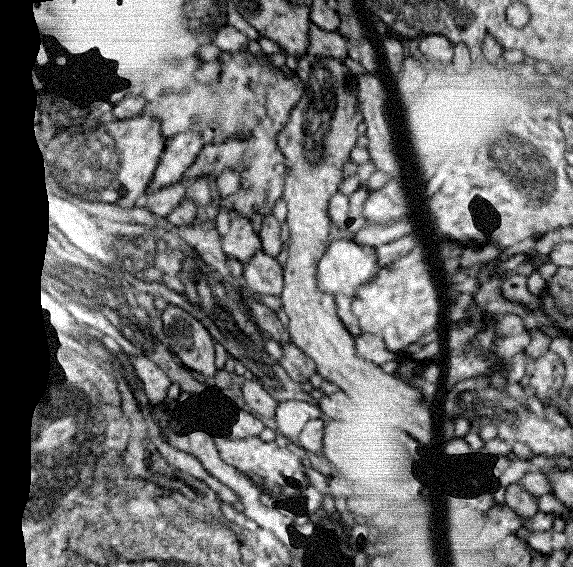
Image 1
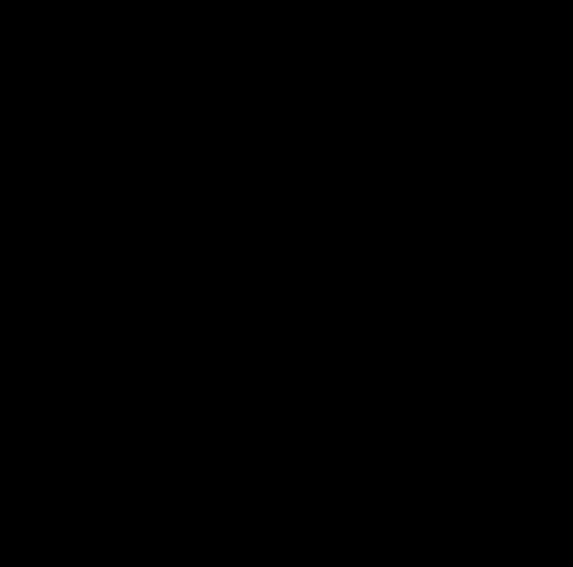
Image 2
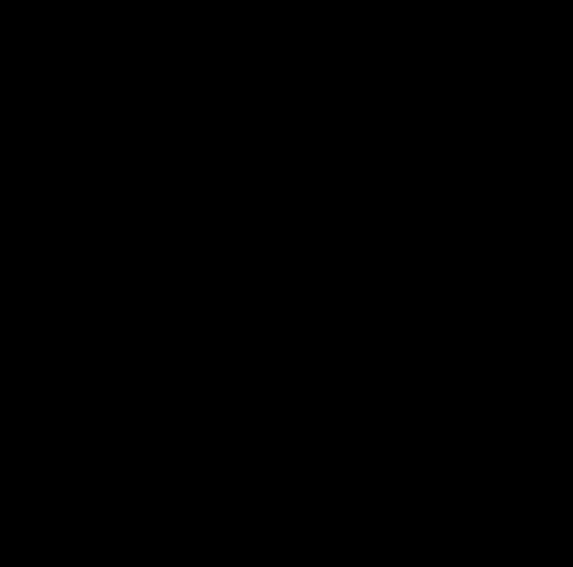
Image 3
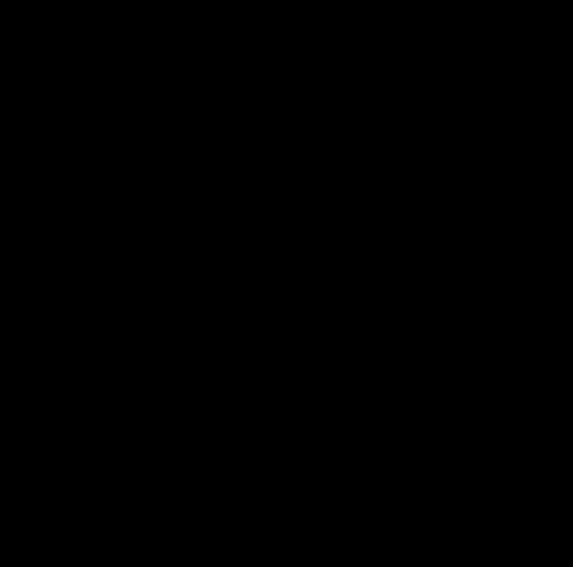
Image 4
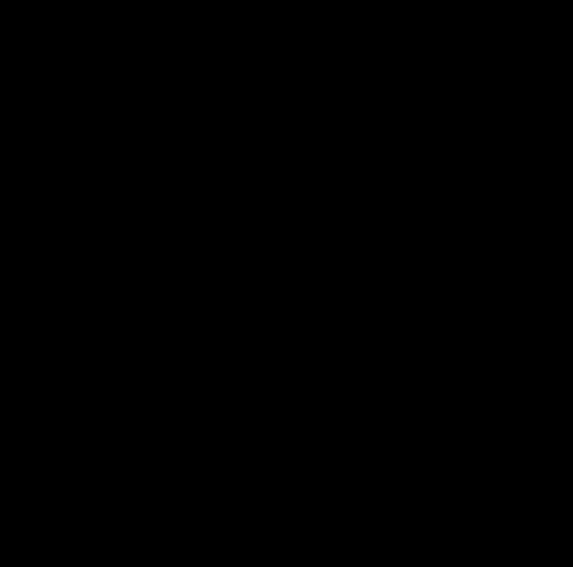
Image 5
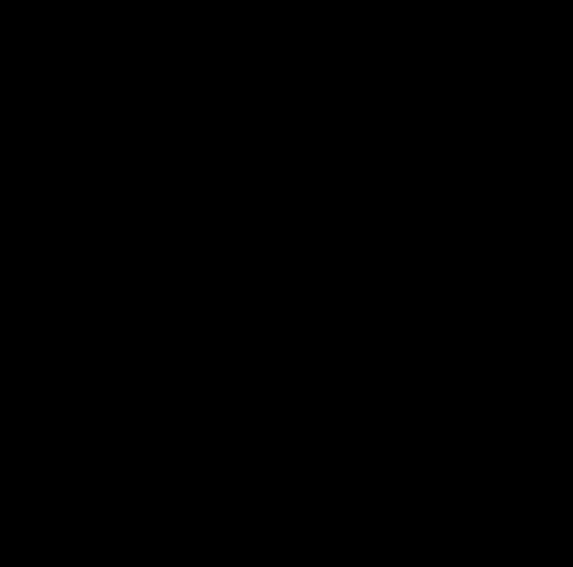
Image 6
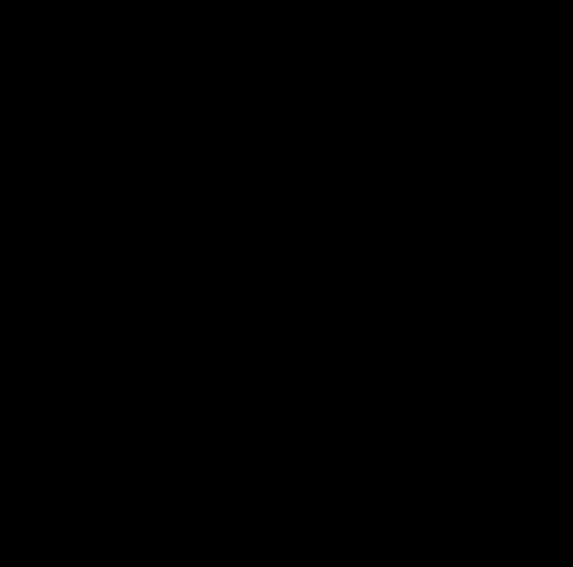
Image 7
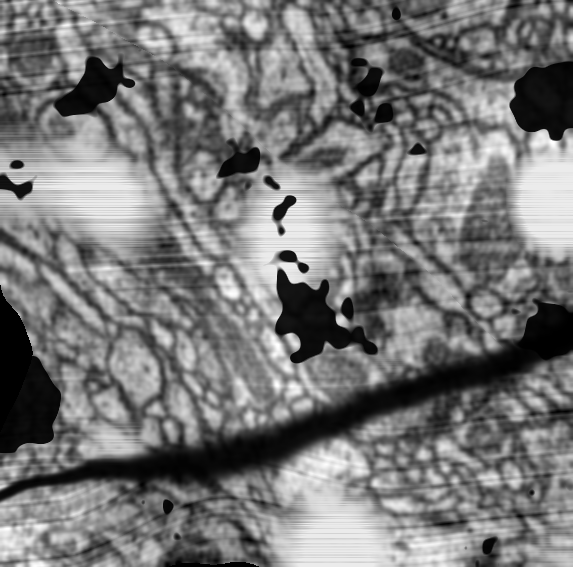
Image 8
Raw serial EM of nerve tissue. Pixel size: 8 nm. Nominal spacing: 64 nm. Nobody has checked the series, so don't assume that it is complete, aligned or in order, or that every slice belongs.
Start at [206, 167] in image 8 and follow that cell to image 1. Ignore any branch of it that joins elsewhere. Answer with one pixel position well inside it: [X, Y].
[239, 240]

